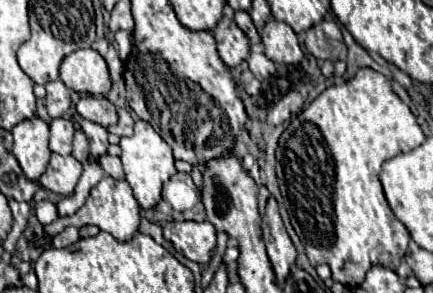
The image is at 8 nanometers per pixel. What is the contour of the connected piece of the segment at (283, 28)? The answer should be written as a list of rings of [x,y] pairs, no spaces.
[[[270,19],[264,25],[262,31],[262,43],[264,43],[264,53],[268,59],[272,59],[274,63],[286,63],[286,65],[296,65],[300,63],[300,59],[304,57],[298,37],[292,31],[290,25]]]

